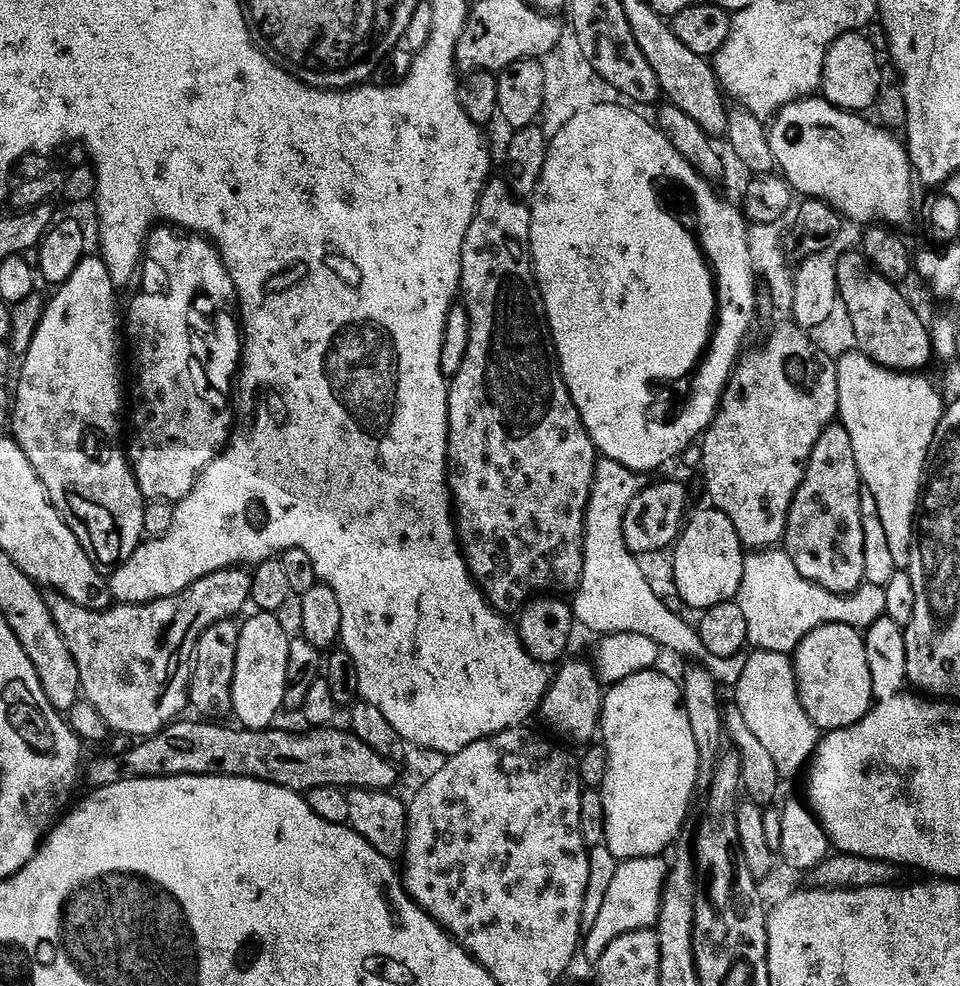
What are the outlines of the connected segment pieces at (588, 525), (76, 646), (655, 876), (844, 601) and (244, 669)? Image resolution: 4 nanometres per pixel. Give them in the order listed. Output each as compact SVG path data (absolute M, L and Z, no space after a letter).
M597 459L592 494L588 497L587 510L584 514L583 570L574 594L576 598L570 606L573 619L586 629L598 632L600 636L630 633L654 641L661 649L676 652L686 658L685 661L705 667L717 682L723 685L725 683L728 688L734 688L741 680L743 671L746 670L749 653L739 652L731 655L730 658L720 658L716 654L711 654L710 650L703 645L699 631L693 625L691 627L686 621L680 620L679 616L664 604L665 599L652 589L640 569L637 557L629 552L624 542L624 515L632 499L636 497L638 491L636 480L638 480L637 473L631 472L626 466L613 460Z
M247 567L227 568L221 572L210 574L206 578L202 578L198 582L194 582L186 590L182 590L178 594L174 594L170 598L162 598L155 600L149 604L116 604L105 610L105 612L91 612L85 608L78 607L74 602L70 602L64 596L52 594L47 597L48 609L54 618L54 622L58 626L58 630L62 634L62 638L66 642L66 646L70 650L70 654L74 658L74 662L78 666L78 674L80 675L80 691L83 699L87 703L92 704L96 708L101 718L108 724L109 729L113 733L121 732L124 736L136 736L132 738L147 738L161 732L163 728L167 728L181 715L183 708L189 707L188 703L188 683L192 677L192 651L196 649L196 640L208 629L211 624L216 624L220 620L231 620L244 607L248 608L251 598L252 575Z
M647 856L621 861L617 865L614 878L611 879L610 887L603 898L598 918L590 925L583 939L581 957L584 956L589 962L595 961L614 938L626 933L647 931L659 923L661 894L670 867L669 863L663 860L660 856Z
M756 550L744 557L742 582L735 601L742 610L742 618L746 618L746 634L748 644L761 652L795 653L796 647L814 630L827 624L845 624L857 630L867 630L874 622L885 619L887 610L887 594L878 584L863 583L855 592L839 596L802 578L794 566L792 559L783 550Z
M257 611L248 621L243 621L236 650L234 682L232 683L231 711L241 725L253 730L268 730L273 727L280 707L286 704L288 695L287 652L289 634L280 625L280 616Z

